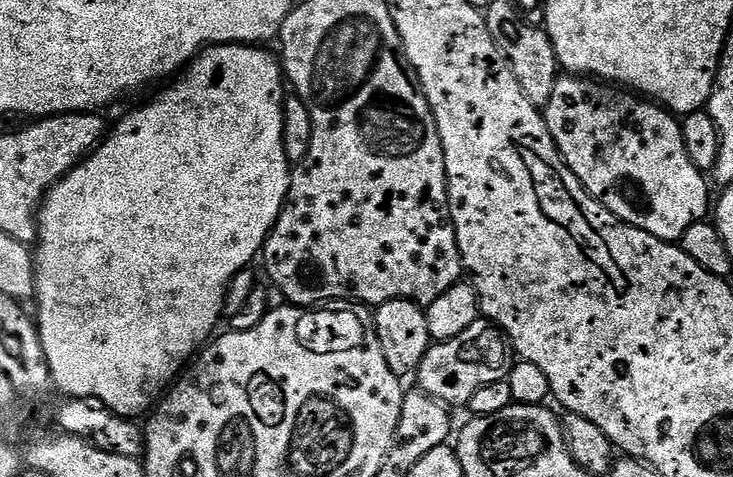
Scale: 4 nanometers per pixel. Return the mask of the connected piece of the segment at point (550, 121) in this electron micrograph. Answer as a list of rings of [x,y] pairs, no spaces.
[[[564,74],[557,79],[554,90],[550,94],[550,102],[542,111],[544,113],[546,126],[558,146],[562,158],[566,162],[566,166],[570,166],[570,170],[578,178],[578,182],[582,182],[582,186],[585,190],[588,191],[603,208],[610,210],[622,222],[626,222],[638,230],[646,230],[646,234],[654,234],[654,238],[658,238],[659,240],[676,242],[679,241],[680,237],[684,235],[685,230],[690,227],[691,224],[699,224],[707,217],[704,216],[707,212],[709,215],[710,200],[708,204],[708,184],[704,181],[707,180],[705,173],[700,172],[698,166],[694,166],[694,162],[690,162],[690,154],[686,154],[686,142],[682,142],[680,120],[677,119],[673,113],[669,112],[667,108],[631,90],[625,90],[620,86],[613,86],[608,82],[601,82],[596,78],[589,78],[579,74]]]

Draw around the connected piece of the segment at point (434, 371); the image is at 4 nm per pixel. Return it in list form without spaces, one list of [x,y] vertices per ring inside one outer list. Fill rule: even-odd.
[[[481,318],[474,322],[474,326],[470,326],[470,330],[462,330],[458,338],[433,343],[420,363],[418,388],[449,406],[466,406],[470,398],[482,390],[482,386],[505,379],[513,363],[514,356],[504,333],[491,320]]]

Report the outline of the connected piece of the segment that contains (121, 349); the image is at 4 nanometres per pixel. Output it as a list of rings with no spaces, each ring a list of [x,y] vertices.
[[[214,44],[197,52],[161,96],[126,113],[113,128],[111,125],[104,139],[59,182],[53,184],[41,200],[36,213],[34,241],[34,319],[40,330],[40,345],[44,347],[52,384],[60,387],[65,397],[98,398],[117,416],[143,417],[157,403],[161,393],[181,375],[185,365],[213,339],[217,331],[216,323],[224,316],[224,296],[228,293],[228,283],[234,274],[249,267],[255,256],[257,259],[261,255],[264,243],[268,241],[268,235],[272,233],[288,198],[290,165],[282,146],[286,77],[281,61],[275,55],[272,57],[268,50],[267,47],[251,44]]]

